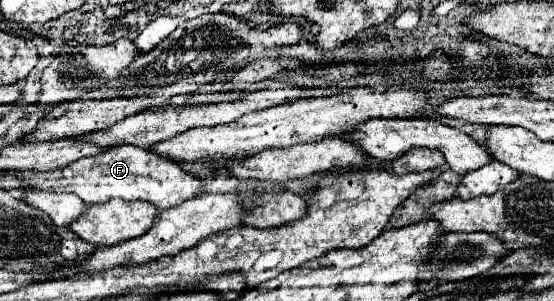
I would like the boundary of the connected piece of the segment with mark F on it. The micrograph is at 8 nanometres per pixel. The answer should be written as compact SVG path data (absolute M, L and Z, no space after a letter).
M134 145L112 147L102 155L78 159L64 169L18 171L16 177L26 183L26 187L22 187L24 193L32 193L32 191L66 193L68 191L68 193L76 193L86 205L106 203L118 197L124 201L142 199L142 201L150 201L158 209L170 209L202 193L202 179L184 171L178 163L170 159L158 159L158 155L150 155L146 149L140 149Z

